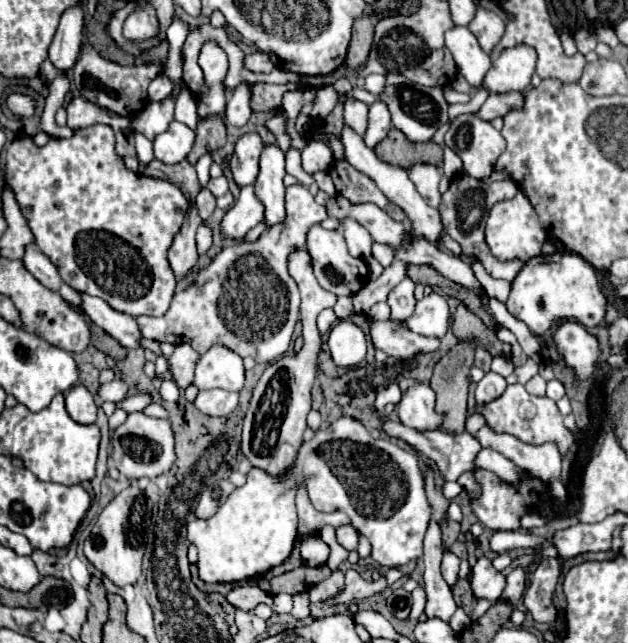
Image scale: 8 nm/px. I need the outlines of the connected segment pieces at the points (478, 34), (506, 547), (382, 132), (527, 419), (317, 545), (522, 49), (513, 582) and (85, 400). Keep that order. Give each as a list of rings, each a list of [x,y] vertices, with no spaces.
[[[477,6],[475,18],[469,24],[469,30],[475,34],[475,38],[479,40],[481,48],[491,54],[493,46],[499,42],[499,38],[503,36],[505,30],[505,22],[489,8],[485,6]]]
[[[495,532],[491,538],[491,550],[497,554],[509,552],[513,548],[535,548],[544,544],[546,540],[533,534],[523,534],[523,532]]]
[[[377,100],[369,108],[369,128],[367,128],[365,136],[363,136],[363,140],[365,140],[365,144],[369,148],[375,148],[387,136],[389,130],[391,130],[389,110],[387,110],[387,106],[381,100]]]
[[[511,384],[507,386],[507,390],[503,392],[503,396],[499,396],[497,400],[485,404],[485,406],[477,406],[477,410],[487,418],[487,424],[495,430],[495,432],[509,432],[517,438],[521,438],[523,442],[529,444],[545,444],[545,442],[557,442],[561,454],[565,454],[569,450],[569,446],[573,444],[573,434],[571,430],[565,428],[563,424],[563,414],[559,412],[557,404],[543,396],[531,396],[523,384]]]
[[[309,536],[301,542],[301,558],[307,566],[323,566],[329,558],[329,546],[319,536]]]
[[[525,44],[503,50],[483,78],[483,88],[495,94],[527,90],[535,72],[535,60],[535,50]]]
[[[515,568],[511,574],[507,574],[507,588],[505,588],[501,598],[515,604],[519,600],[519,596],[523,594],[523,590],[525,590],[525,570]]]
[[[75,386],[65,394],[65,406],[69,416],[79,424],[93,424],[97,420],[97,404],[93,394],[83,386]]]

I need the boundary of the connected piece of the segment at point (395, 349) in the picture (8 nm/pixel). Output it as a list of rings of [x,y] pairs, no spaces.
[[[371,320],[371,338],[377,348],[387,352],[393,358],[411,358],[423,352],[435,352],[441,344],[439,338],[427,338],[413,334],[407,328],[401,328],[393,320],[373,322]]]

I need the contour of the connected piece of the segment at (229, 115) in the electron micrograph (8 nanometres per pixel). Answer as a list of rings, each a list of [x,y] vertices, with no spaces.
[[[239,84],[233,92],[231,98],[227,102],[227,110],[225,110],[225,118],[229,124],[233,126],[243,126],[247,124],[251,116],[251,106],[249,106],[249,86],[247,84]]]

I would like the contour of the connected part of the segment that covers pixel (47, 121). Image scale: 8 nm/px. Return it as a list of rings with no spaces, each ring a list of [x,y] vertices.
[[[43,110],[43,114],[41,114],[41,130],[45,130],[45,132],[49,132],[53,138],[71,138],[73,134],[75,134],[75,130],[71,130],[69,126],[65,126],[65,128],[59,128],[57,124],[55,124],[55,112],[49,112],[49,110]]]

